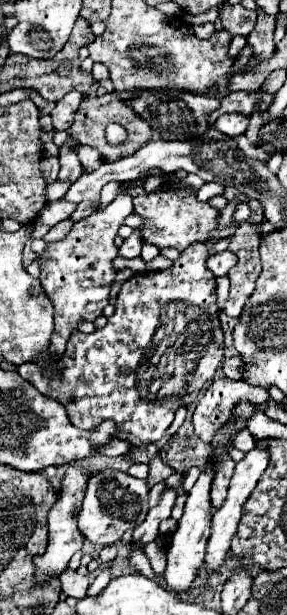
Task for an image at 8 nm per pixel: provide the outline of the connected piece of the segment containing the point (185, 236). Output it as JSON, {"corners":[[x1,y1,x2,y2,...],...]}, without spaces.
{"corners":[[122,184,122,192,132,194,134,212,144,218,144,224,140,226,144,242,154,244,158,248,176,248,182,252,194,242,208,242,208,236,216,228,218,210,212,208,208,202,198,202,194,192,178,192,166,186,160,186,152,192,144,192,142,186,128,188,126,184]]}

